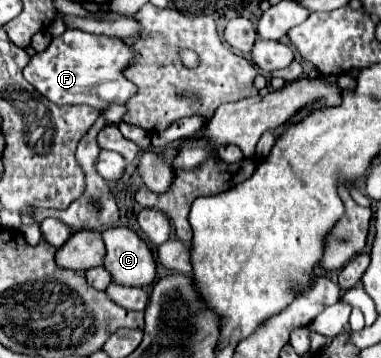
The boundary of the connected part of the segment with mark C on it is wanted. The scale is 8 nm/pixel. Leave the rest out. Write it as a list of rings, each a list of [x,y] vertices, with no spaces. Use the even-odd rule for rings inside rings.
[[[127,227],[107,229],[103,233],[107,247],[105,269],[113,275],[113,281],[129,287],[147,287],[155,279],[155,257],[147,243]]]

